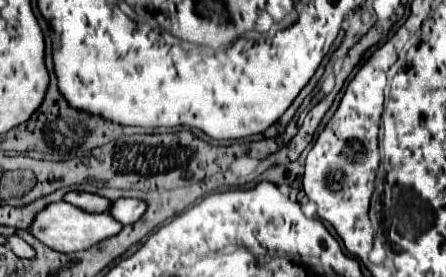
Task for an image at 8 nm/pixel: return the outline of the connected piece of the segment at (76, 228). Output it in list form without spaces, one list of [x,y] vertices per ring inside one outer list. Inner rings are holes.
[[[57,201],[57,203],[49,203],[47,207],[43,207],[35,217],[33,223],[29,227],[29,233],[39,239],[43,245],[61,251],[61,253],[75,253],[75,251],[83,251],[89,249],[91,245],[113,237],[121,231],[121,223],[115,221],[109,213],[87,213],[79,207],[71,207],[65,201]]]

